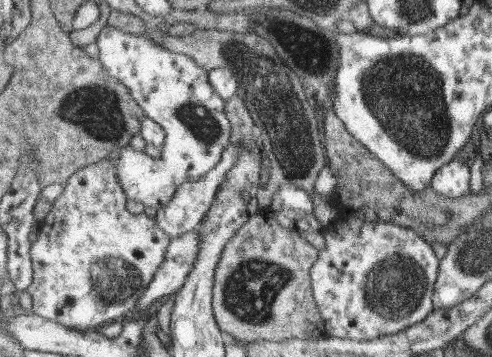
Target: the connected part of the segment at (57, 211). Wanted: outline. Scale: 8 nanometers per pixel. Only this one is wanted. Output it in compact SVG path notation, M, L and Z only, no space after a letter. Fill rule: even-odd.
M110 158L99 161L99 163L93 163L93 165L89 165L85 168L85 170L81 169L81 171L75 173L75 175L68 180L64 185L63 193L52 204L52 209L45 218L45 221L41 222L39 225L37 239L32 243L30 251L31 259L34 262L33 284L26 290L32 297L33 313L77 331L98 330L101 326L122 320L126 313L133 311L133 308L137 306L137 302L139 302L141 296L145 294L145 290L149 288L149 284L153 282L155 274L161 269L161 264L165 263L167 250L172 241L169 233L165 233L165 230L160 227L156 217L149 218L149 215L144 213L133 214L128 210L127 203L129 197L117 178L115 160Z

